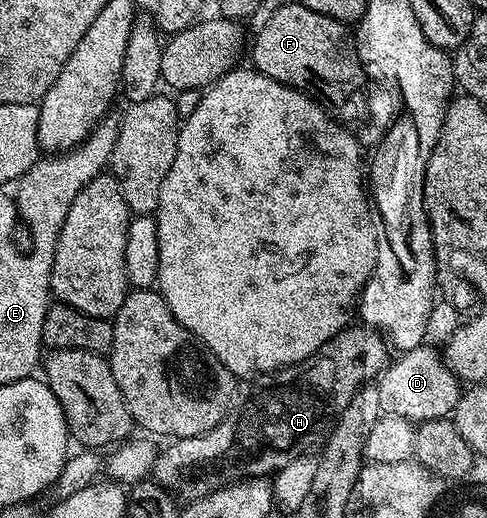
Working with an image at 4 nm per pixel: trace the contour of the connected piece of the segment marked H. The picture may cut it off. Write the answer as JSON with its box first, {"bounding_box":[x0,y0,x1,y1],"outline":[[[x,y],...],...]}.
{"bounding_box":[151,323,391,502],"outline":[[[360,323],[354,324],[352,327],[341,329],[330,341],[323,343],[323,347],[319,347],[319,351],[315,351],[307,360],[301,362],[300,365],[287,365],[283,369],[258,376],[256,379],[250,380],[245,390],[236,394],[235,400],[229,406],[229,412],[225,414],[224,419],[215,427],[211,427],[211,431],[207,431],[203,435],[195,435],[194,437],[179,437],[168,442],[169,445],[165,450],[163,448],[156,454],[156,461],[151,472],[152,480],[158,481],[168,493],[180,499],[182,502],[197,501],[201,497],[206,497],[209,493],[214,493],[217,489],[222,489],[224,485],[233,485],[237,481],[243,481],[246,477],[269,477],[276,475],[280,469],[287,467],[287,463],[291,463],[297,457],[303,457],[310,454],[318,447],[324,446],[325,440],[329,438],[329,432],[333,430],[333,426],[337,423],[337,416],[343,411],[343,407],[347,407],[350,399],[357,394],[366,383],[372,382],[374,378],[382,373],[386,365],[391,360],[391,349],[384,337],[375,329],[368,328]]]}

